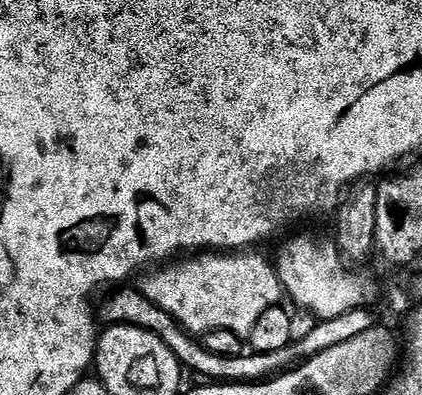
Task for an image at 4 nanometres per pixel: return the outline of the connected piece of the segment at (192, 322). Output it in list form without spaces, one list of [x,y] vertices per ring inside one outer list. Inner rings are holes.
[[[200,251],[185,256],[149,272],[142,292],[190,334],[203,335],[219,329],[251,334],[262,315],[277,308],[286,297],[275,264],[256,253],[259,252]]]

